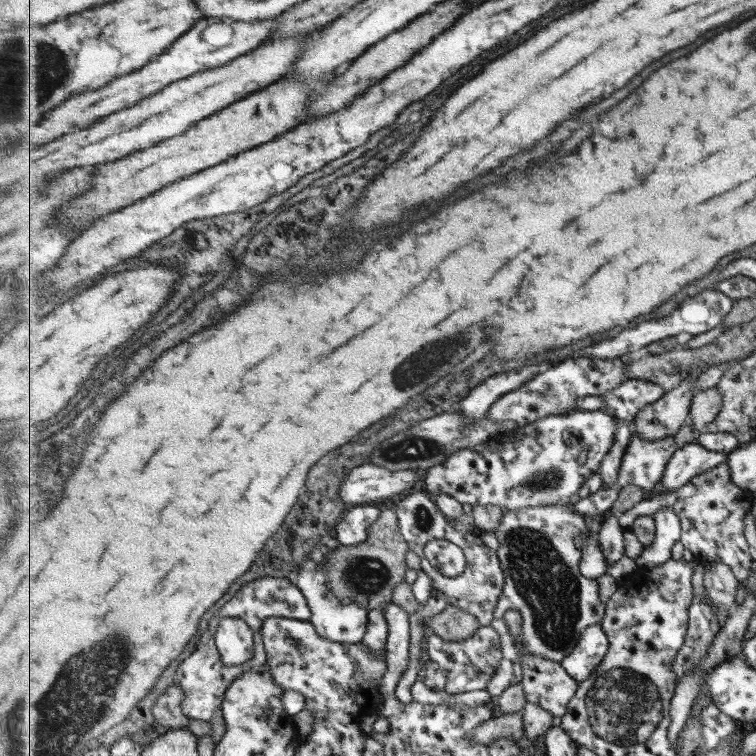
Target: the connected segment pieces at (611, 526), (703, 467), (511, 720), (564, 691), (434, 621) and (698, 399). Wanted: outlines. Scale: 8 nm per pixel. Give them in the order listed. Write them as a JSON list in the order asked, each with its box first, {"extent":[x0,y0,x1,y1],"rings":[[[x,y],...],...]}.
[{"extent":[597,513,625,566],"rings":[[[610,513],[597,526],[597,535],[601,550],[605,554],[607,566],[617,564],[625,556],[625,528],[618,514]]]},{"extent":[661,442,728,493],"rings":[[[699,442],[686,444],[678,448],[670,464],[667,464],[664,482],[661,486],[663,493],[672,492],[688,484],[695,476],[715,468],[718,464],[727,461],[728,454],[713,452]]]},{"extent":[471,711,526,744],"rings":[[[523,711],[493,717],[471,731],[471,738],[481,744],[489,744],[497,737],[507,737],[515,742],[523,740],[526,737]]]},{"extent":[523,652,579,717],"rings":[[[523,652],[523,687],[528,702],[540,704],[553,716],[563,717],[567,706],[579,690],[575,680],[559,662]]]},{"extent":[428,604,482,641],"rings":[[[451,604],[443,612],[429,617],[428,626],[446,641],[463,641],[482,628],[475,615]]]},{"extent":[689,387,724,436],"rings":[[[717,387],[696,394],[690,407],[689,419],[695,428],[696,436],[705,432],[708,425],[717,419],[724,408],[723,399],[723,394]]]}]

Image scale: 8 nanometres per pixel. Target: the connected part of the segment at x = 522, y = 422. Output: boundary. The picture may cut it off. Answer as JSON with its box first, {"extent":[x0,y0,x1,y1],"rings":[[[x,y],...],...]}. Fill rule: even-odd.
{"extent":[488,355,631,427],"rings":[[[626,355],[612,360],[588,357],[566,359],[556,366],[551,366],[546,372],[539,373],[522,388],[501,397],[492,404],[488,416],[493,423],[514,421],[519,427],[525,427],[552,415],[570,413],[576,408],[579,399],[600,396],[631,380],[626,374],[626,359]]]}

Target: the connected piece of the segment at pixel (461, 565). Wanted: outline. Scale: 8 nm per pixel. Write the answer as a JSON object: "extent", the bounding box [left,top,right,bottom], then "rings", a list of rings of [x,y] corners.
{"extent":[426,539,467,578],"rings":[[[435,539],[427,543],[426,557],[441,574],[455,578],[465,572],[467,559],[463,549],[454,542]]]}

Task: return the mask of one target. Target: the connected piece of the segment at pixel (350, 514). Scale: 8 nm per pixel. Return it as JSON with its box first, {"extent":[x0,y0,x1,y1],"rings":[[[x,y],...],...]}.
{"extent":[335,504,383,546],"rings":[[[368,504],[350,506],[346,512],[345,519],[337,524],[335,537],[338,539],[339,544],[345,546],[359,546],[359,544],[363,544],[368,538],[371,525],[379,518],[382,508],[383,506],[376,508]]]}

